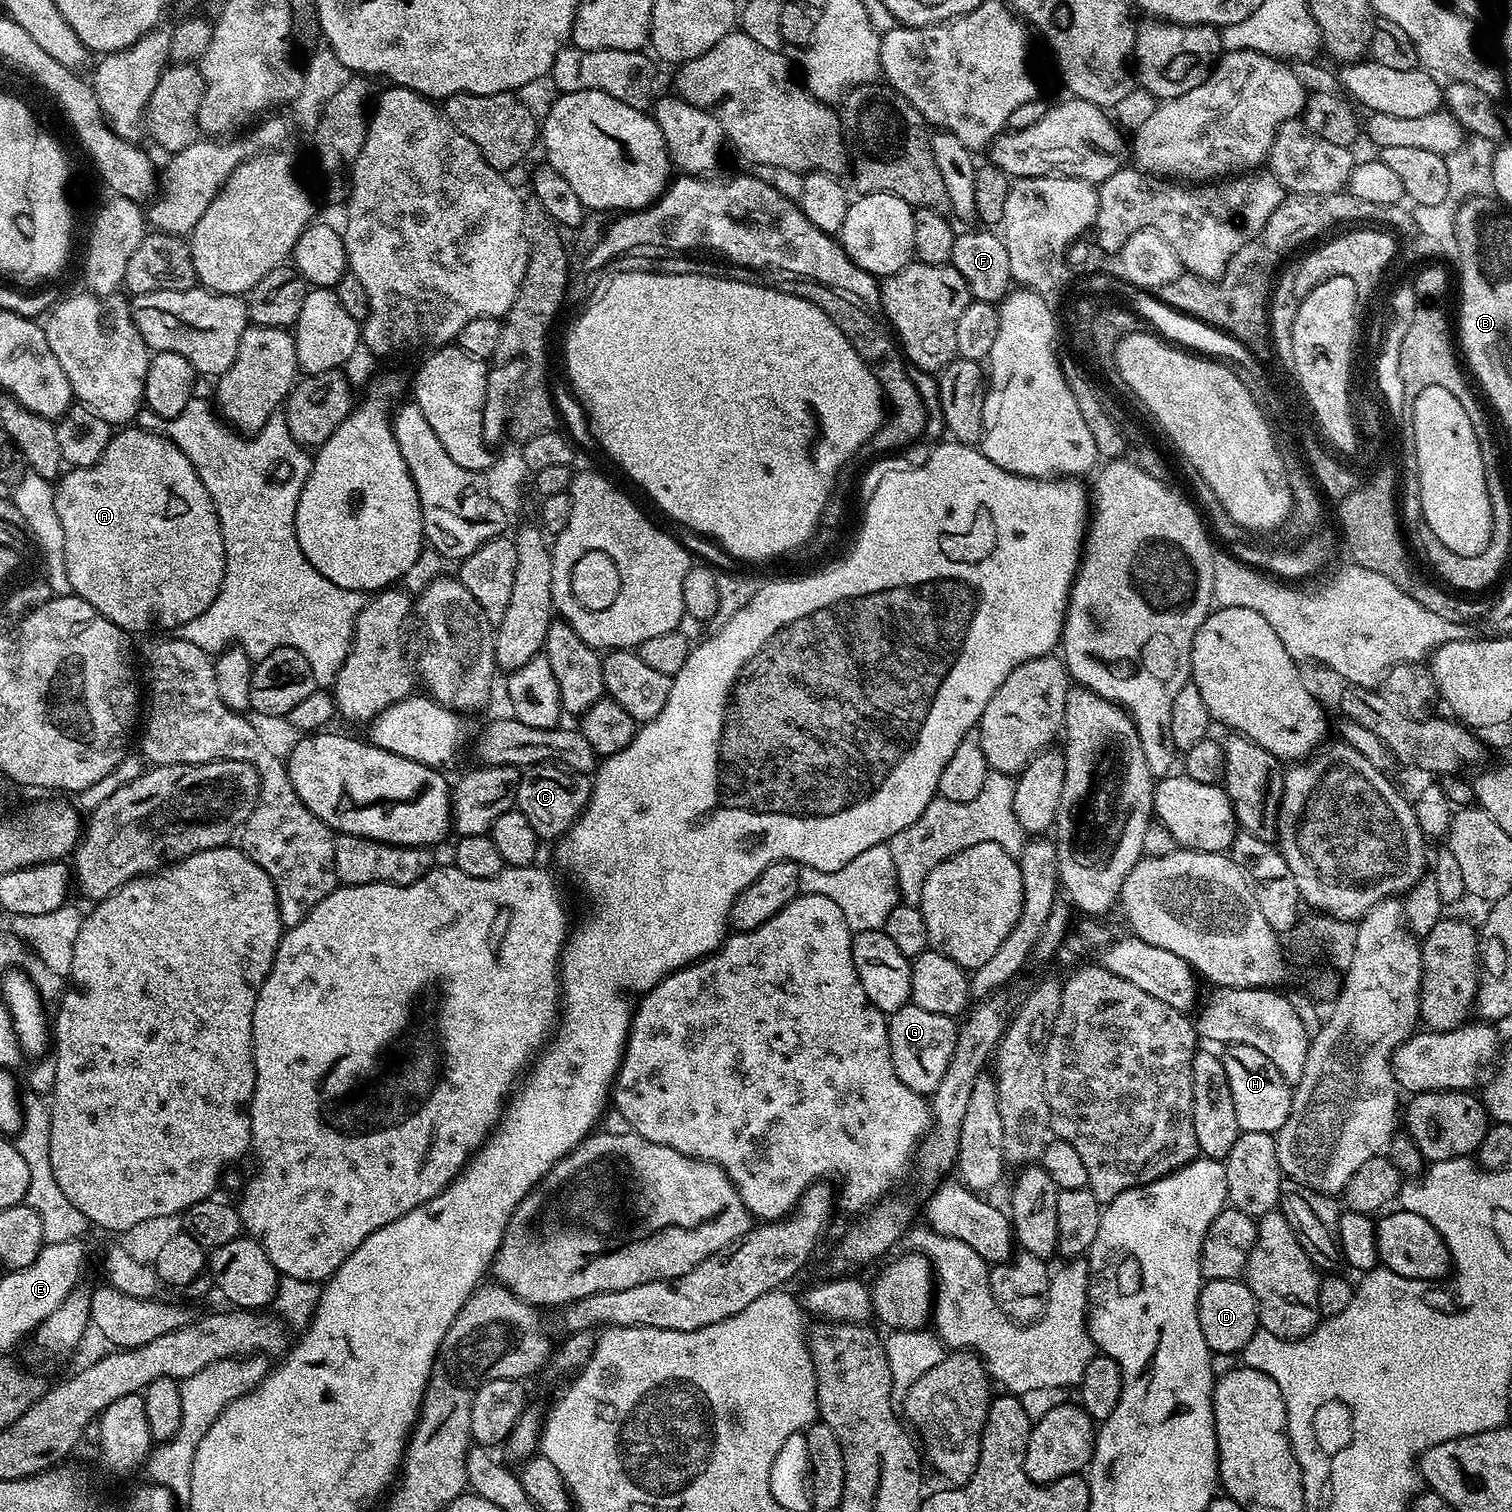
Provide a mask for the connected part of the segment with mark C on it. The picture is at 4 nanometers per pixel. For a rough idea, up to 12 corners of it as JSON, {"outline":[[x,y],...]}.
{"outline":[[559,764],[520,773],[515,807],[541,841],[583,814],[592,780]]}

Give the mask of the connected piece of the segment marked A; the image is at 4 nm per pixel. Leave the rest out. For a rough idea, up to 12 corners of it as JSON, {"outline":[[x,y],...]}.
{"outline":[[121,427],[59,477],[72,592],[129,634],[220,593],[190,458]]}

